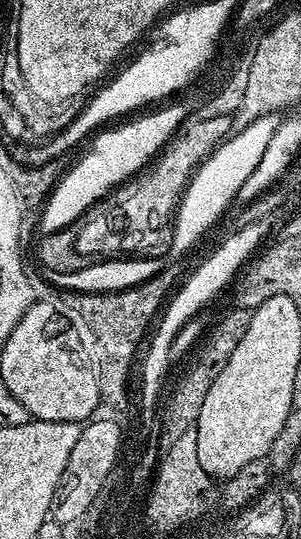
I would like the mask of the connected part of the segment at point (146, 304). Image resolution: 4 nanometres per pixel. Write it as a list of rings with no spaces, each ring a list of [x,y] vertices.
[[[167,269],[124,291],[64,290],[60,294],[63,296],[57,299],[63,318],[83,346],[83,355],[91,351],[90,359],[95,359],[95,367],[99,367],[99,398],[106,406],[108,403],[111,407],[119,407],[126,401],[131,366],[134,363],[136,366],[141,344],[148,338],[149,328],[156,322],[161,308],[176,287],[177,279],[175,283],[174,273]]]

